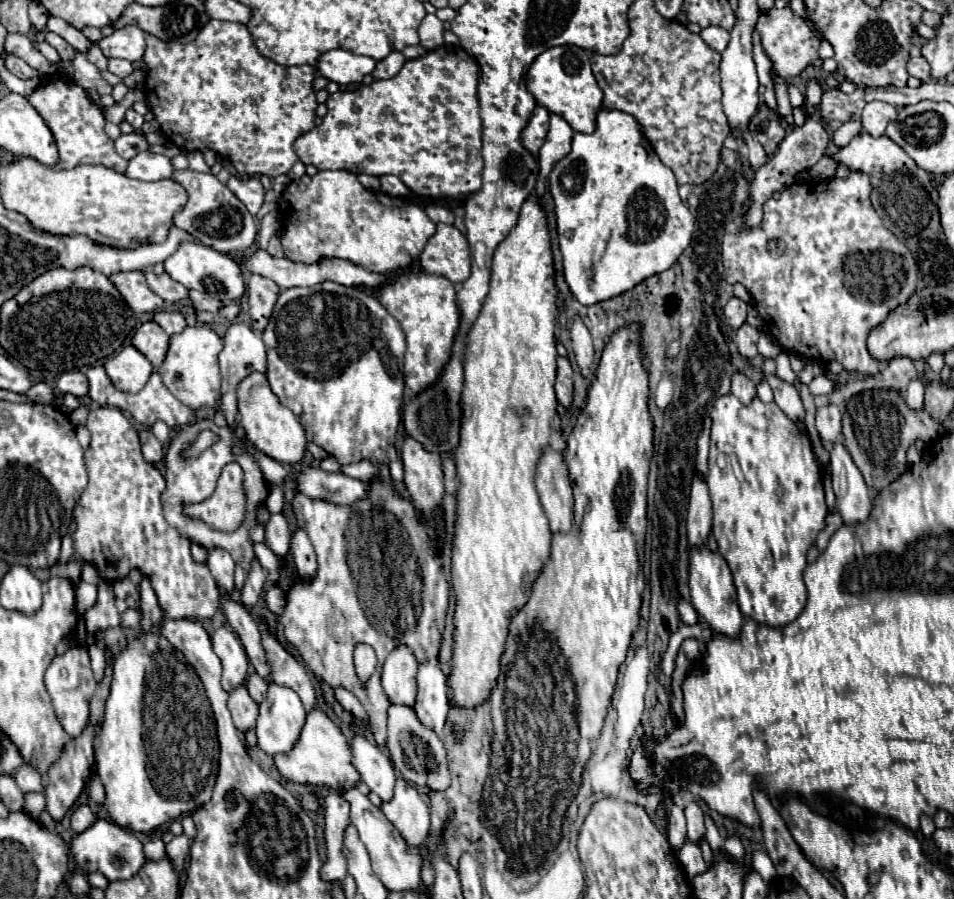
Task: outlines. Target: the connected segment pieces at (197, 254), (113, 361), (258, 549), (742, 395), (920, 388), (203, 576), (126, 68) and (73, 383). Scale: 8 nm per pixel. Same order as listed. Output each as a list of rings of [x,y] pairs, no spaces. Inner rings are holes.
[[[183,243],[179,245],[179,249],[165,259],[165,271],[179,281],[181,285],[185,285],[187,289],[197,289],[203,293],[209,293],[213,299],[219,299],[223,305],[227,305],[229,301],[237,301],[241,299],[241,295],[245,293],[245,281],[241,275],[239,265],[229,259],[227,255],[205,247],[203,243]]]
[[[132,345],[123,347],[105,363],[111,383],[125,393],[137,393],[153,373],[153,365]]]
[[[264,543],[254,544],[255,555],[259,559],[261,566],[269,571],[269,581],[277,581],[277,579],[279,579],[279,571],[277,571],[277,569],[279,569],[281,557],[275,555],[270,548],[263,544]]]
[[[735,373],[731,379],[731,393],[739,397],[745,405],[749,405],[755,397],[755,383],[747,379],[743,373]]]
[[[915,379],[915,381],[909,383],[905,401],[907,401],[907,405],[909,405],[911,409],[917,409],[917,411],[923,409],[923,405],[925,405],[925,385],[923,385],[921,379]]]
[[[100,407],[87,415],[85,423],[91,431],[91,441],[85,451],[85,464],[89,473],[89,483],[85,491],[81,493],[73,517],[77,529],[73,531],[73,561],[91,563],[99,577],[105,581],[119,581],[125,579],[131,569],[139,569],[155,589],[159,597],[159,605],[163,605],[167,617],[171,619],[183,619],[183,617],[195,617],[195,619],[209,619],[217,613],[219,603],[219,591],[217,585],[205,565],[199,565],[191,557],[191,541],[187,537],[181,537],[167,525],[161,509],[161,493],[165,491],[165,481],[159,469],[151,463],[147,463],[141,455],[137,431],[131,425],[127,415],[119,409]]]
[[[111,59],[109,71],[119,77],[127,77],[129,73],[133,73],[133,65],[131,65],[131,61],[125,61],[125,59]]]
[[[69,371],[69,373],[63,373],[57,381],[57,389],[65,395],[65,393],[71,393],[75,397],[83,397],[87,395],[87,377],[81,373],[81,371]]]

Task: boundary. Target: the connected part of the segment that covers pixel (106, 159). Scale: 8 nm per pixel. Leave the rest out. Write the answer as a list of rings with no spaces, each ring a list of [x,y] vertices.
[[[47,77],[31,95],[27,95],[27,101],[37,109],[55,137],[59,161],[53,165],[53,169],[73,169],[77,165],[103,165],[117,173],[127,169],[127,161],[117,155],[113,141],[103,131],[105,117],[101,107],[91,101],[83,87],[63,77]]]

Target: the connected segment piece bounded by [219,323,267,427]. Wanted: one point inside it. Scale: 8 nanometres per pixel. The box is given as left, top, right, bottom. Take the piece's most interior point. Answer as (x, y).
(244, 352)

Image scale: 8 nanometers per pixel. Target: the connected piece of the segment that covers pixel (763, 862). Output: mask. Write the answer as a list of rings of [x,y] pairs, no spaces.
[[[755,851],[753,853],[753,869],[769,883],[777,873],[775,873],[775,867],[773,867],[773,861],[771,857],[765,853],[765,851]]]

